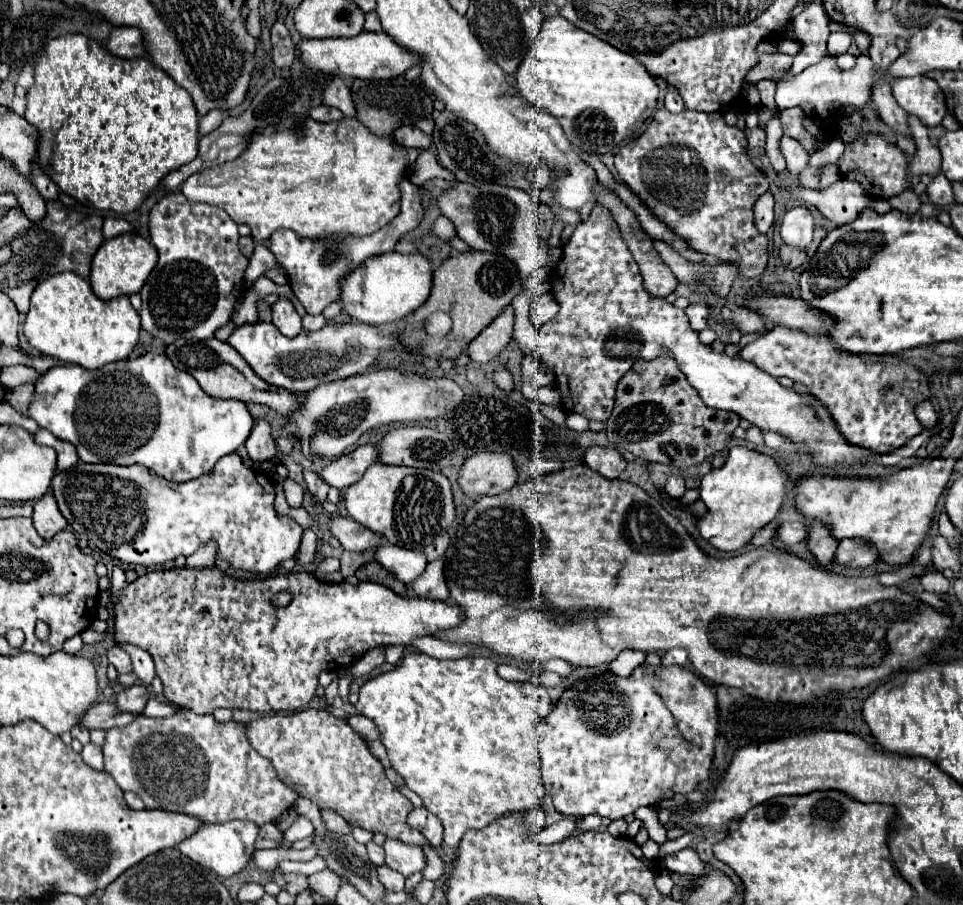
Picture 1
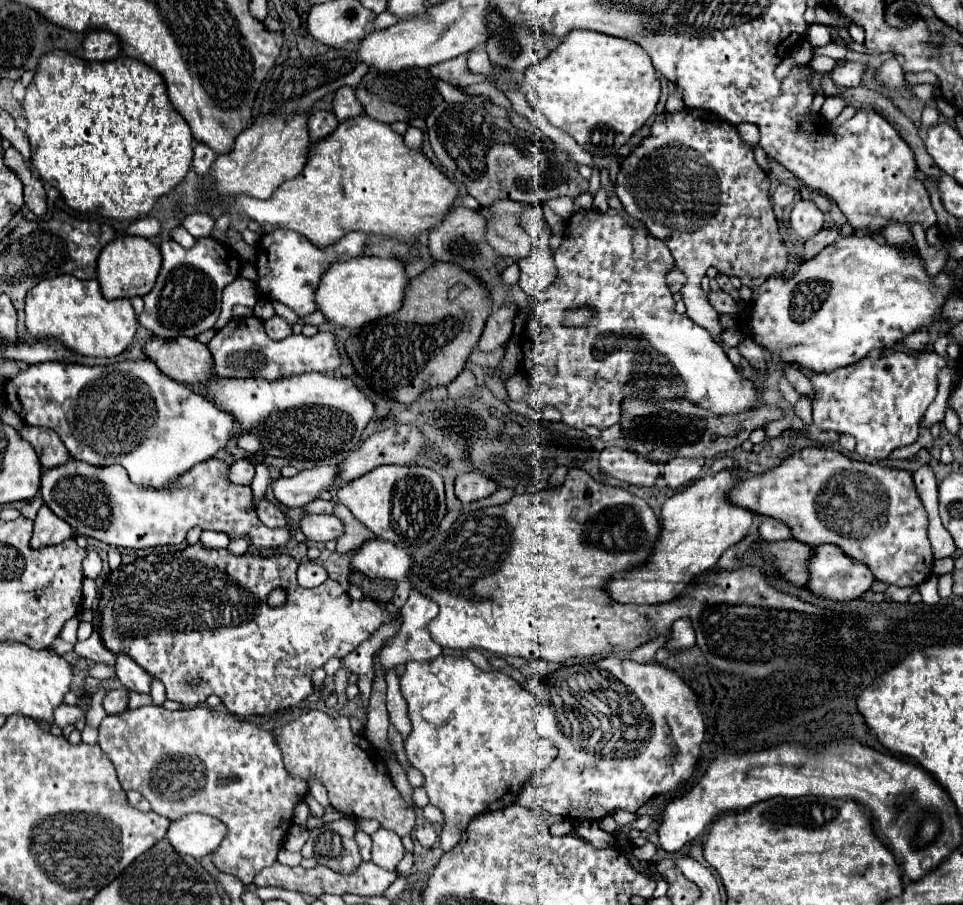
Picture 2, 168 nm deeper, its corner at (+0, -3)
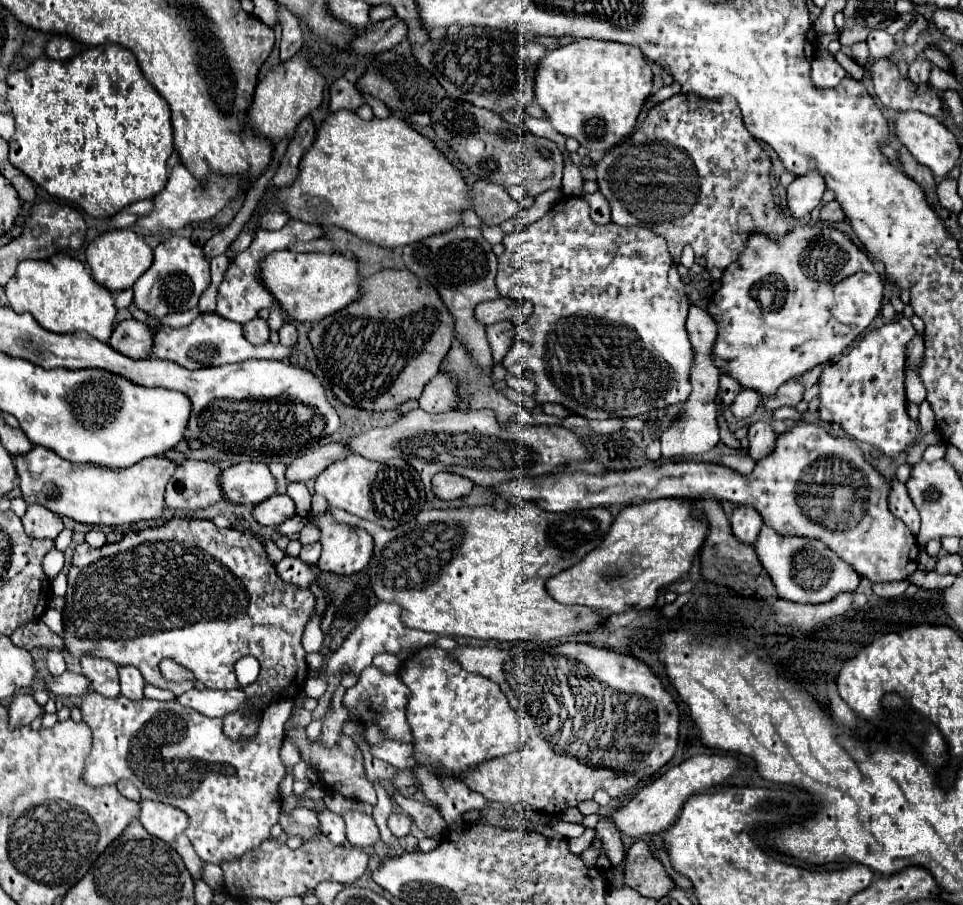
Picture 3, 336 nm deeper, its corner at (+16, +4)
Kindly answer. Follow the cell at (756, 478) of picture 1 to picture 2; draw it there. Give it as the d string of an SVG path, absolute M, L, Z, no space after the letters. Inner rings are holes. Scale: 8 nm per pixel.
M720 471L716 475L706 475L672 495L662 505L660 537L652 547L650 561L630 569L630 573L616 573L616 577L604 585L608 595L618 603L634 605L658 605L680 597L694 577L714 567L720 555L738 543L752 525L754 513L726 501L726 491L738 481L740 475L736 471Z

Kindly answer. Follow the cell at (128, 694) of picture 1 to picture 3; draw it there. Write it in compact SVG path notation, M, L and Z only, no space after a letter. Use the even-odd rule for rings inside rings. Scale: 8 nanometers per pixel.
M64 672L62 676L50 676L46 680L46 686L56 696L84 696L92 692L92 682L86 676L74 672Z

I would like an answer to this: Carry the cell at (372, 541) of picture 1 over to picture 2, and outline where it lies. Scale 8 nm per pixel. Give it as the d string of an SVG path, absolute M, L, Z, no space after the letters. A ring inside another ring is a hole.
M304 513L304 517L298 521L298 529L306 535L306 539L326 543L330 539L338 539L344 533L344 525L334 515L314 515Z

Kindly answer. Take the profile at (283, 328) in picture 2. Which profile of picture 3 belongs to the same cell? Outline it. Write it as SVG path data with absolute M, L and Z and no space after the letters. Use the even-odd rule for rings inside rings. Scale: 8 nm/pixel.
M254 318L244 324L244 336L252 344L264 344L270 338L270 328L268 322L262 318Z

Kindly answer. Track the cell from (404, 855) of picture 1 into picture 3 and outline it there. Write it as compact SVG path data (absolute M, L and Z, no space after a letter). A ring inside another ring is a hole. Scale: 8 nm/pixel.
M350 810L344 814L344 822L346 822L346 838L356 848L370 848L380 838L378 826L372 816L366 816L358 810Z

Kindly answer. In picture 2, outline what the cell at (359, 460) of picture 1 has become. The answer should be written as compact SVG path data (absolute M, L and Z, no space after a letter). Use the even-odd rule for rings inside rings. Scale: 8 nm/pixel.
M318 465L308 471L300 471L296 477L278 477L272 481L272 493L284 507L304 507L314 501L322 491L338 481L338 469L334 465Z

